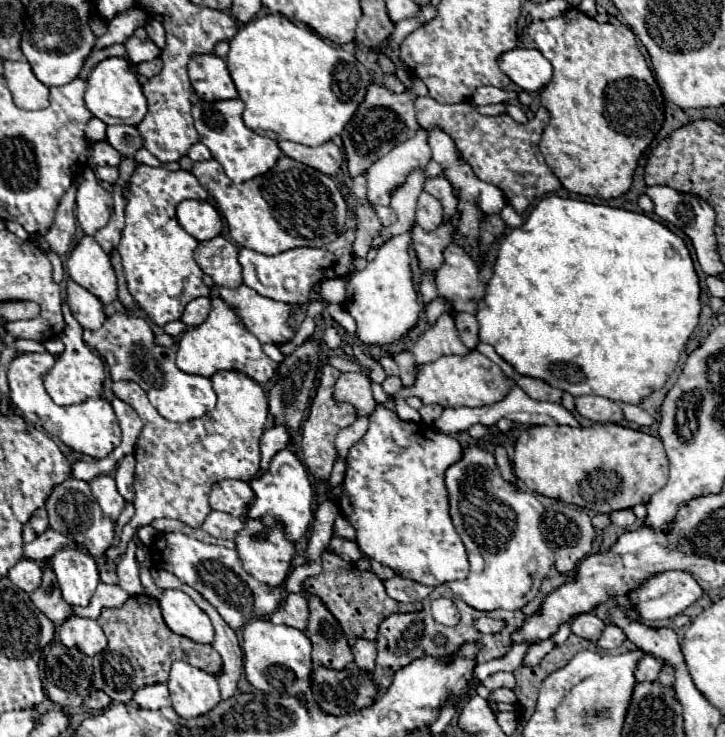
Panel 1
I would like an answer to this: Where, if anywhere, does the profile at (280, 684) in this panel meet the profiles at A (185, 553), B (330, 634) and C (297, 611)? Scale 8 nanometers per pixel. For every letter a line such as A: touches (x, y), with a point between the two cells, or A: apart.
A: touches (253, 619)
B: touches (311, 648)
C: touches (286, 625)

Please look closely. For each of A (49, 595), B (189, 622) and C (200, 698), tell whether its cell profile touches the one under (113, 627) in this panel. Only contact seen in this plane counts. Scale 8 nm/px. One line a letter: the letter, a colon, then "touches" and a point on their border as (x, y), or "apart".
A: apart
B: touches (174, 631)
C: touches (190, 665)

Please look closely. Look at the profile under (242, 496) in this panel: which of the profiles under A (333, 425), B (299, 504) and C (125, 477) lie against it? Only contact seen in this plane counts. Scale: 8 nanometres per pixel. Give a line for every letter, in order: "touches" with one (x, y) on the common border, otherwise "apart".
A: apart
B: touches (255, 498)
C: apart

